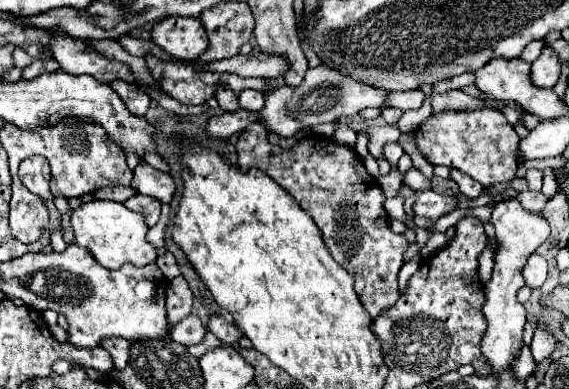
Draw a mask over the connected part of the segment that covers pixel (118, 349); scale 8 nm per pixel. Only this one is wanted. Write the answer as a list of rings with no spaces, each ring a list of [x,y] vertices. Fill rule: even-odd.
[[[109,338],[109,340],[103,340],[101,346],[107,352],[111,352],[117,370],[123,370],[127,366],[127,362],[129,362],[129,350],[131,350],[131,342],[129,340],[125,340],[125,338]]]

